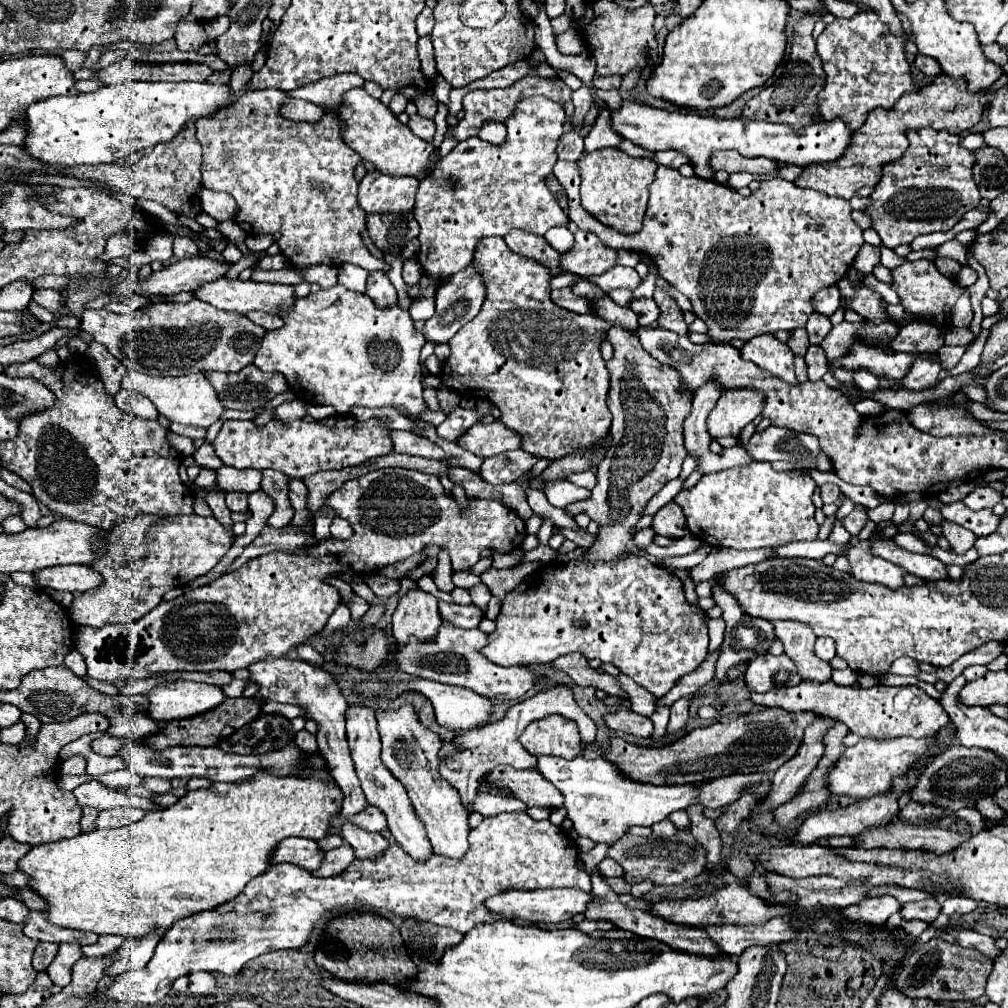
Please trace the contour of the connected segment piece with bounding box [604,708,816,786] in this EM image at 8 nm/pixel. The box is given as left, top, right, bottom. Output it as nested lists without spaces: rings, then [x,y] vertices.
[[[764,708],[756,714],[742,714],[732,720],[718,720],[706,728],[696,728],[676,742],[660,748],[634,746],[622,738],[610,738],[610,748],[604,750],[604,758],[616,764],[616,768],[630,780],[654,786],[694,784],[730,774],[774,772],[796,754],[804,728],[814,718],[814,712]]]

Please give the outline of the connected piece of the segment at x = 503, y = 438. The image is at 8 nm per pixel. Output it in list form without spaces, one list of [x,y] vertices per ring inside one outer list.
[[[498,420],[492,424],[474,424],[470,430],[466,430],[466,434],[456,440],[456,444],[464,450],[474,452],[480,458],[490,458],[520,448],[518,434],[506,430],[506,426],[502,426],[502,422]]]

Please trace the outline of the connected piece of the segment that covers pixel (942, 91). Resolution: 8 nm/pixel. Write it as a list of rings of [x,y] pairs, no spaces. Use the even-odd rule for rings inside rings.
[[[940,74],[934,78],[934,82],[926,88],[920,88],[914,94],[904,94],[898,100],[898,106],[894,110],[874,110],[868,114],[866,124],[852,134],[850,146],[836,162],[826,164],[810,164],[804,168],[804,172],[796,178],[796,186],[800,188],[812,188],[818,192],[826,192],[830,196],[838,196],[844,200],[850,200],[854,194],[868,196],[874,186],[878,184],[882,176],[882,166],[886,162],[892,162],[900,158],[906,148],[906,130],[908,128],[946,128],[952,134],[962,134],[964,130],[976,126],[982,118],[982,106],[980,98],[984,94],[970,94],[962,82],[954,82],[950,76]]]

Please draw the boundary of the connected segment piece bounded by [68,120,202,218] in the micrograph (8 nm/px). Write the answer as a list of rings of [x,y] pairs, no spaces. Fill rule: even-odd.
[[[190,120],[170,142],[162,142],[154,146],[150,154],[146,154],[136,166],[132,166],[130,176],[128,168],[124,164],[102,164],[102,166],[74,166],[68,168],[70,176],[76,178],[90,178],[98,180],[102,184],[110,184],[116,190],[122,190],[124,194],[130,194],[132,198],[148,198],[154,202],[164,204],[168,210],[176,214],[184,214],[188,218],[196,218],[200,208],[198,192],[202,188],[200,178],[200,164],[202,164],[202,148],[194,136],[194,120]]]

